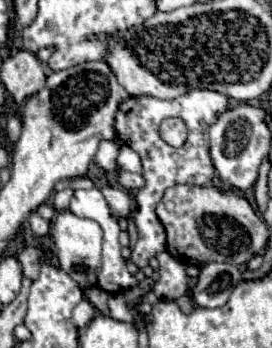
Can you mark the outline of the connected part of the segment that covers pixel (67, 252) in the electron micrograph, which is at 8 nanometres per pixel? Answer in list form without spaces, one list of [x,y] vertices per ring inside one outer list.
[[[66,209],[66,211],[56,213],[56,219],[54,219],[52,229],[50,229],[50,237],[54,243],[54,253],[60,261],[60,269],[64,269],[80,285],[80,289],[94,287],[96,277],[98,277],[98,269],[102,267],[102,261],[100,261],[102,229],[100,229],[100,225],[92,219],[76,217],[74,213],[70,213]]]

